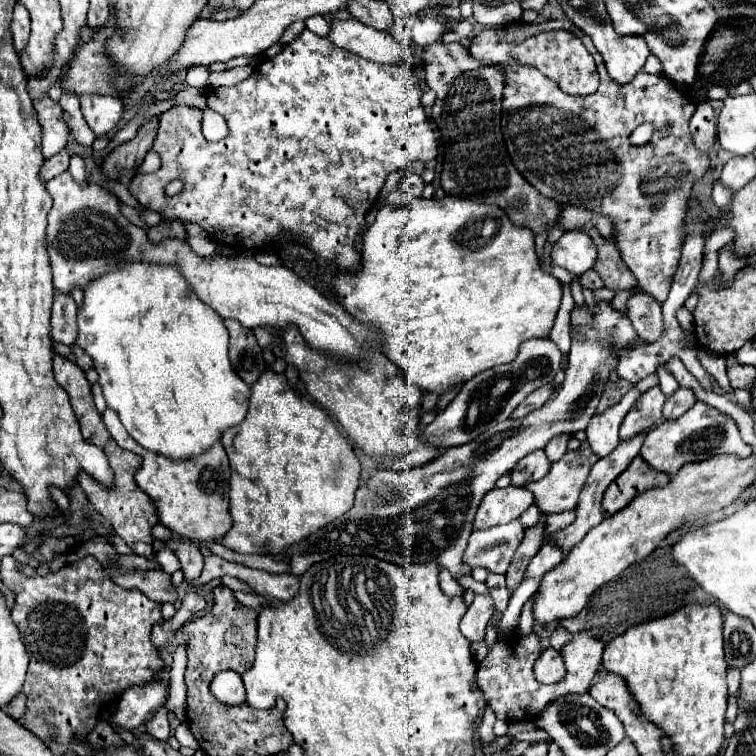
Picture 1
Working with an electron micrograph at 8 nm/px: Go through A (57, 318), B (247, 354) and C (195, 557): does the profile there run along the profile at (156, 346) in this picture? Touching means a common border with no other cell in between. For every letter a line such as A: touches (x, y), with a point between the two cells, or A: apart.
A: touches (75, 326)
B: touches (228, 356)
C: apart

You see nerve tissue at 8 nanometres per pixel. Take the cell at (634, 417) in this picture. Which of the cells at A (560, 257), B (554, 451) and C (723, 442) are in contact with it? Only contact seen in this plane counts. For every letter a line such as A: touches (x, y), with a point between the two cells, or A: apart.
A: apart
B: apart
C: touches (655, 425)

